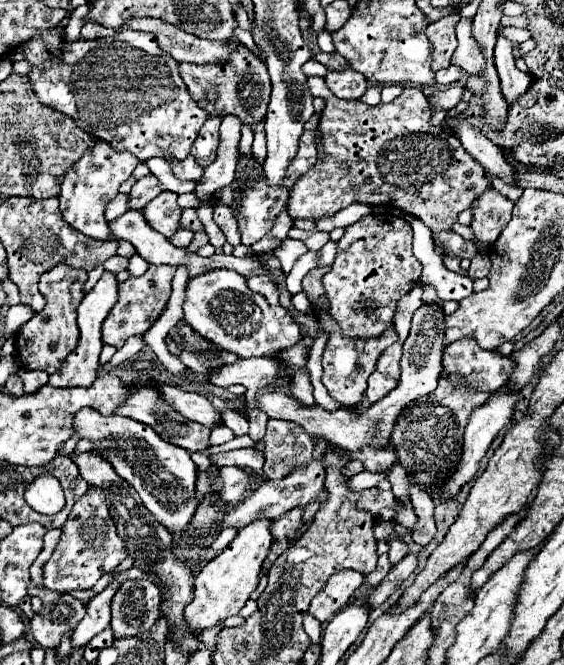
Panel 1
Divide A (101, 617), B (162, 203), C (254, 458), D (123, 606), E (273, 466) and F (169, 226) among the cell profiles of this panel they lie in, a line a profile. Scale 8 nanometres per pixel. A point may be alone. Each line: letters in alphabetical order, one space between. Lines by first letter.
A
B F
C
D
E

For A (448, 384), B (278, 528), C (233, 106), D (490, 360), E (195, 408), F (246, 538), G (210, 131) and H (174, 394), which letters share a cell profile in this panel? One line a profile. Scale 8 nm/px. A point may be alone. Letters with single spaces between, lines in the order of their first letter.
A
B
C
D
E H
F
G

